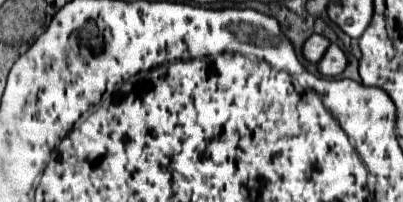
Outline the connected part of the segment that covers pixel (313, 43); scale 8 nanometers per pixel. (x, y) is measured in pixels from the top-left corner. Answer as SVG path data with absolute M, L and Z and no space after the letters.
M312 34L312 36L306 40L306 44L304 44L304 56L306 56L310 62L318 64L318 62L322 60L322 56L326 54L328 46L330 46L330 40L328 40L326 36Z

